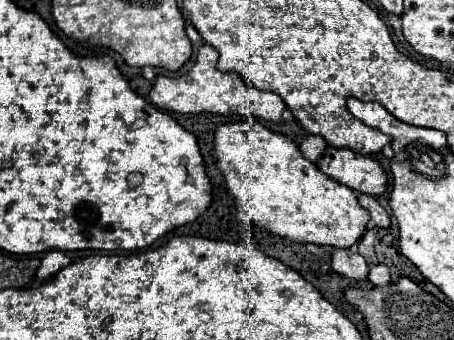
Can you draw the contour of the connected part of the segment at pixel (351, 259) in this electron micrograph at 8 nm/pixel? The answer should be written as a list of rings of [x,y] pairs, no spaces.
[[[354,247],[350,249],[336,249],[332,253],[332,269],[348,279],[354,281],[366,281],[368,279],[368,265],[366,261],[358,255]]]

